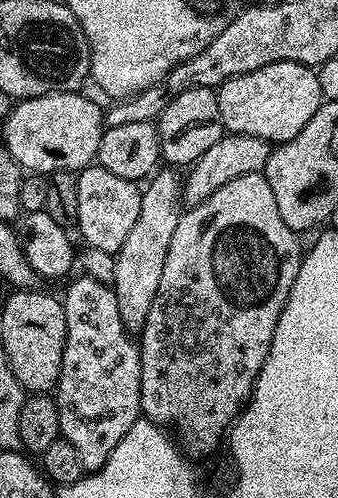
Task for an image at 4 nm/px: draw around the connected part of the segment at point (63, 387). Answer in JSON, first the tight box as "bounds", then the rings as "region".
{"bounds":[56,275,142,473],"region":[[[75,275],[61,297],[66,319],[66,345],[56,385],[61,439],[72,442],[80,454],[83,473],[100,470],[108,454],[142,416],[140,370],[142,354],[135,337],[127,332],[109,283],[94,276]]]}

